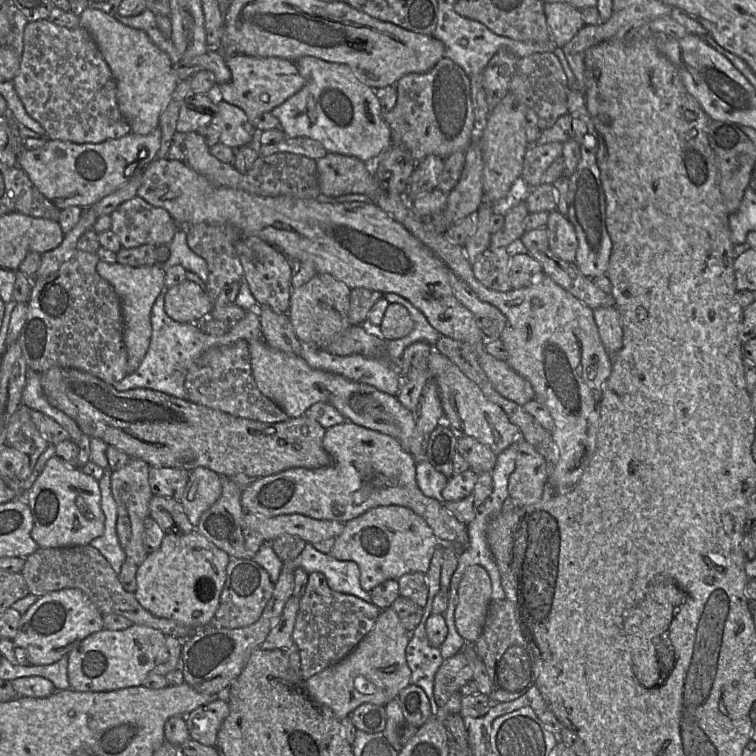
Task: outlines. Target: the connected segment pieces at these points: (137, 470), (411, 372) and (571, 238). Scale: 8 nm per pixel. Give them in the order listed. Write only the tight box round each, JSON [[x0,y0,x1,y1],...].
[[111,458,154,593],[397,341,432,413],[545,211,578,263]]

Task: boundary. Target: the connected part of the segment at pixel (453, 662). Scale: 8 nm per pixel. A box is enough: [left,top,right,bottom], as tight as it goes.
[433,649,474,707]

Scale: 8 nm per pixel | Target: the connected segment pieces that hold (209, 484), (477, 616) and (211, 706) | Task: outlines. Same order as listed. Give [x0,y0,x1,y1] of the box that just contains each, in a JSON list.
[[180,467,222,528],[455,565,492,645],[185,700,228,746]]

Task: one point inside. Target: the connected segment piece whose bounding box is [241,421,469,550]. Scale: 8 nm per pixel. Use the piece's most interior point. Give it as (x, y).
(370, 469)

